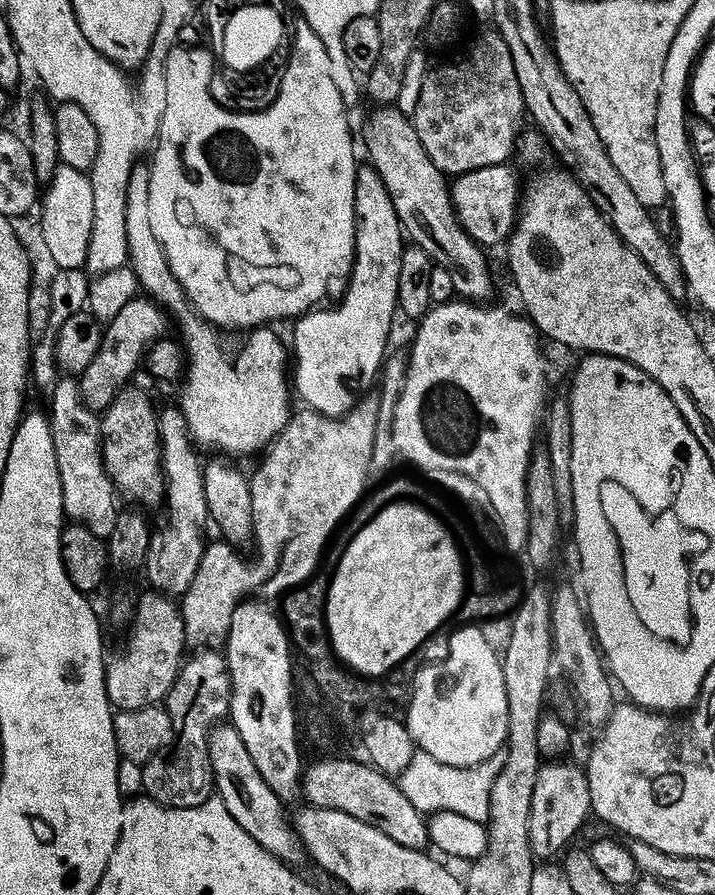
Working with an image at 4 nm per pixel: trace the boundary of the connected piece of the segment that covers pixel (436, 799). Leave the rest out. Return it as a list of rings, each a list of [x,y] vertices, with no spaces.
[[[413,751],[406,770],[402,770],[398,783],[402,794],[410,798],[410,802],[419,812],[453,812],[462,814],[462,818],[474,818],[474,822],[484,824],[490,814],[490,786],[494,786],[494,778],[498,778],[498,770],[504,765],[504,752],[495,752],[490,758],[478,762],[469,768],[446,766],[438,762],[438,758],[430,758],[430,754]]]

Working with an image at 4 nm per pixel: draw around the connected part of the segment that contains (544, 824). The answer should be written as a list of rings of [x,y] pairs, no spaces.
[[[564,760],[547,761],[543,763],[535,778],[534,791],[530,802],[529,815],[529,839],[530,848],[535,859],[546,862],[557,856],[568,846],[570,838],[584,824],[584,819],[589,819],[592,803],[590,802],[590,790],[588,779],[584,776],[584,768],[581,765],[566,764]]]

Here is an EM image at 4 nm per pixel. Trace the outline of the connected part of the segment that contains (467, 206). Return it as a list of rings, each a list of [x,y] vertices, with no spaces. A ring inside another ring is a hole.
[[[495,164],[494,166],[482,166],[482,170],[470,170],[466,174],[455,177],[451,181],[450,191],[452,193],[452,209],[456,211],[458,222],[481,246],[488,244],[503,245],[508,237],[512,235],[512,228],[516,225],[516,214],[520,197],[522,195],[522,180],[516,177],[516,172],[508,164]]]

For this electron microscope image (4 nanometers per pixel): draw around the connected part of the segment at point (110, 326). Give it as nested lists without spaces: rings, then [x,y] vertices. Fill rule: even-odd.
[[[138,294],[120,313],[103,325],[100,333],[98,354],[84,372],[79,373],[80,399],[91,412],[102,414],[112,405],[112,399],[119,394],[121,388],[129,383],[128,380],[141,367],[145,353],[155,340],[161,339],[170,325],[169,317],[163,308],[147,296]]]

